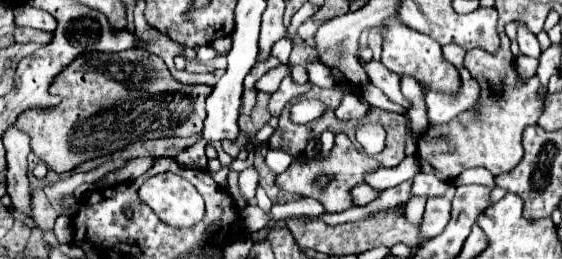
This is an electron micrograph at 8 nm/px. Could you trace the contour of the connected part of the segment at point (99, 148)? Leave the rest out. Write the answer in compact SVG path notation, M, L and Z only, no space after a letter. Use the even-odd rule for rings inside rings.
M130 48L124 52L90 52L78 56L70 66L66 66L50 86L52 94L58 94L62 102L52 110L28 110L16 120L16 128L22 128L30 136L32 152L46 162L54 172L70 172L84 160L114 154L134 142L146 142L154 138L190 138L202 132L206 108L204 100L210 94L208 84L182 84L178 82L156 54Z

